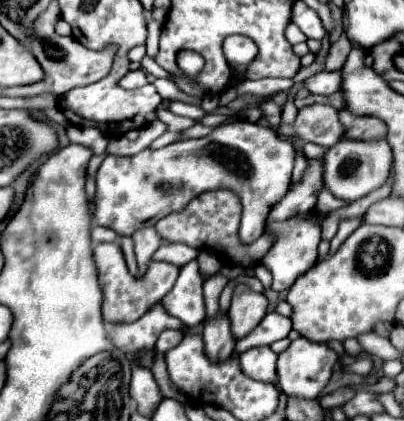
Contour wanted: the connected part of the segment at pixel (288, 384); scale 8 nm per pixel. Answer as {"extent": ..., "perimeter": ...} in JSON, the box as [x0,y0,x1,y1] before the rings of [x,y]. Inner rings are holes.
{"extent":[278,338,336,398],"perimeter":[[[298,338],[284,350],[278,358],[278,382],[280,390],[292,398],[318,398],[332,376],[332,366],[336,364],[336,352],[326,344],[310,342],[308,338]]]}

